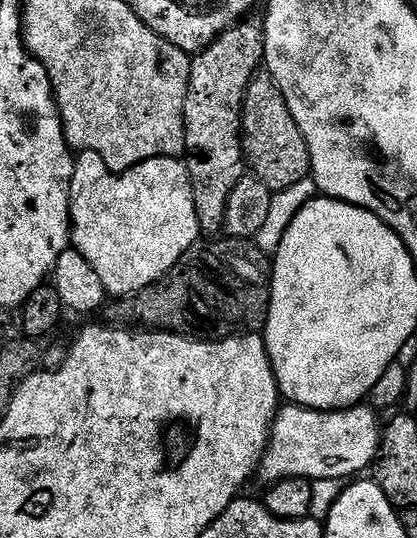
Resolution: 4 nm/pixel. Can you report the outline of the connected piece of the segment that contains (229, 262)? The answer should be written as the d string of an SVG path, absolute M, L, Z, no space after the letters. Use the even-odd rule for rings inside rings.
M221 238L198 239L166 276L132 296L110 303L104 309L104 319L110 325L130 330L173 332L202 340L260 333L269 321L273 289L270 257L248 239L217 239Z

